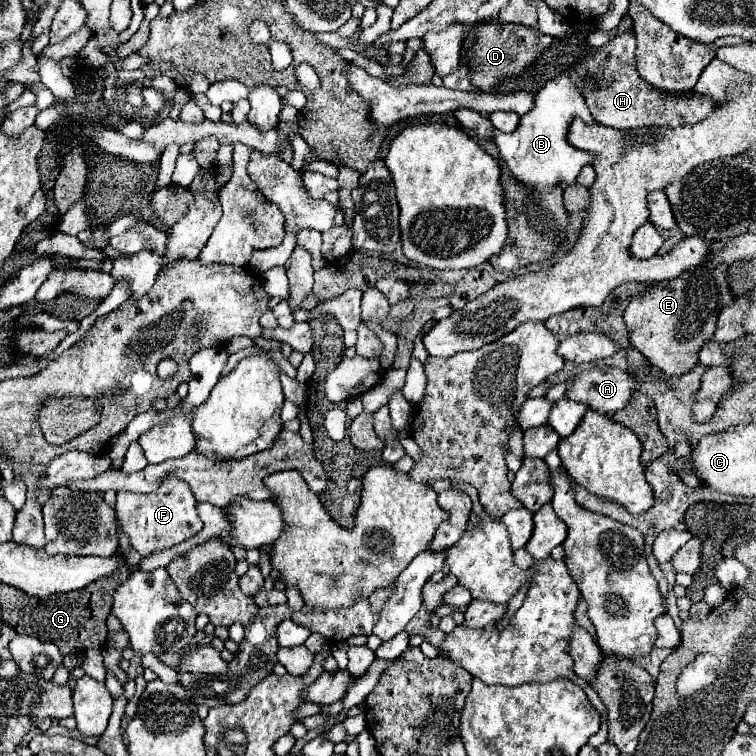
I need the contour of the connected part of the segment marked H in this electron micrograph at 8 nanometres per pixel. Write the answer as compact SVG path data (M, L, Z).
M633 32L617 34L609 44L599 48L593 56L585 56L573 70L581 76L579 88L587 100L591 116L603 126L617 130L633 130L643 126L663 126L677 128L685 124L695 124L713 112L713 100L701 94L667 94L653 88L639 78L635 70L635 40Z

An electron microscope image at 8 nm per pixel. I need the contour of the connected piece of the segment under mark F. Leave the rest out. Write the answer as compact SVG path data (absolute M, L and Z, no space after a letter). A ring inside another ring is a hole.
M167 476L157 488L157 492L151 492L151 494L119 492L115 512L121 524L121 530L129 536L131 546L141 554L141 558L145 558L155 550L167 550L201 532L203 522L197 516L195 504L197 500L191 488L177 476Z

